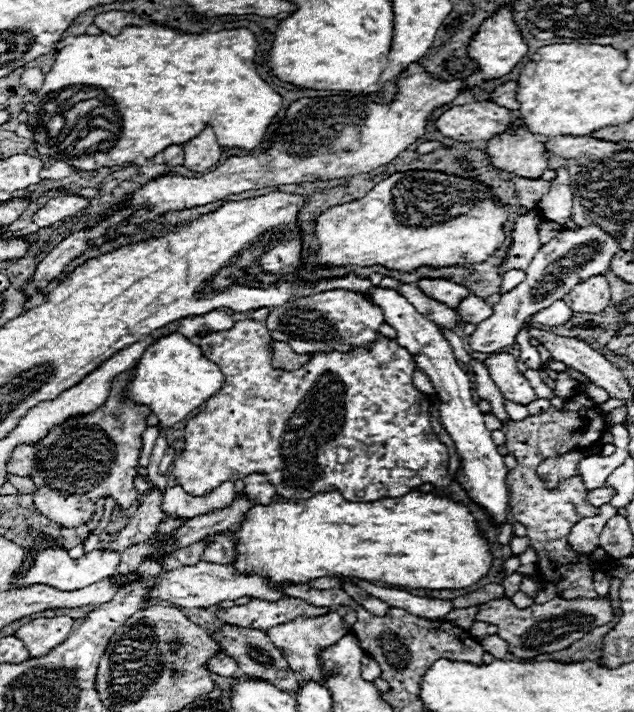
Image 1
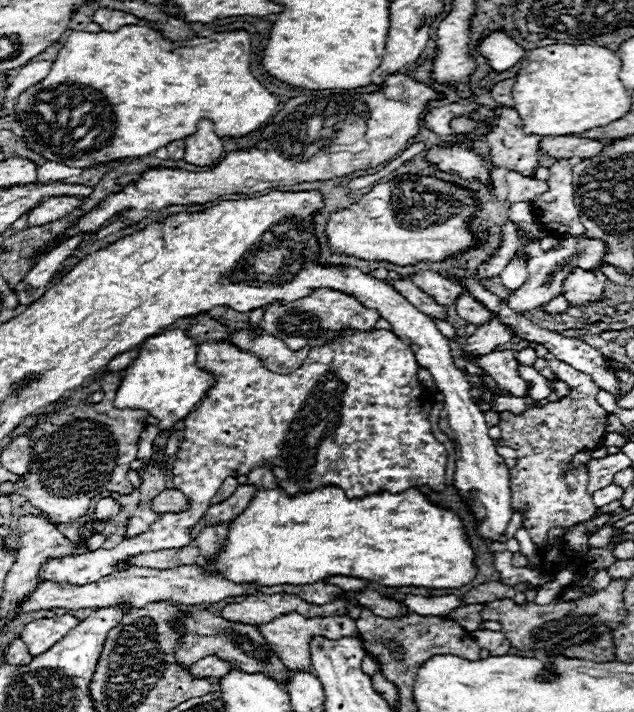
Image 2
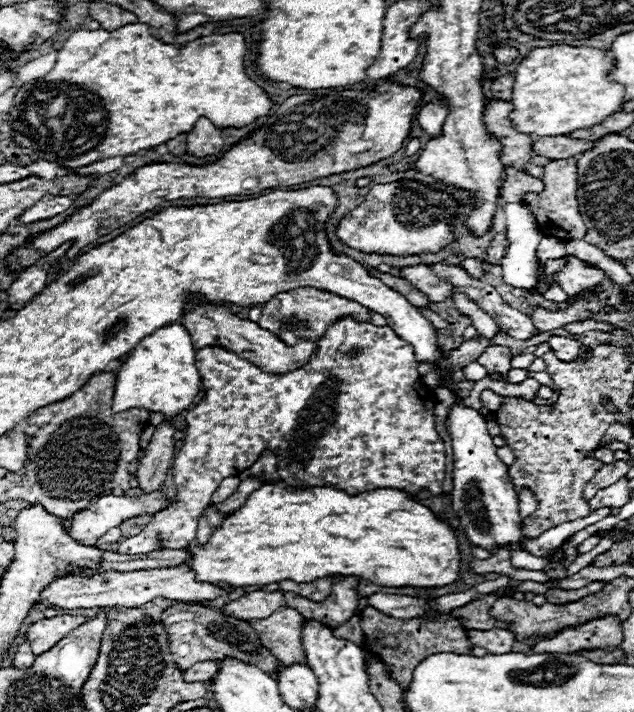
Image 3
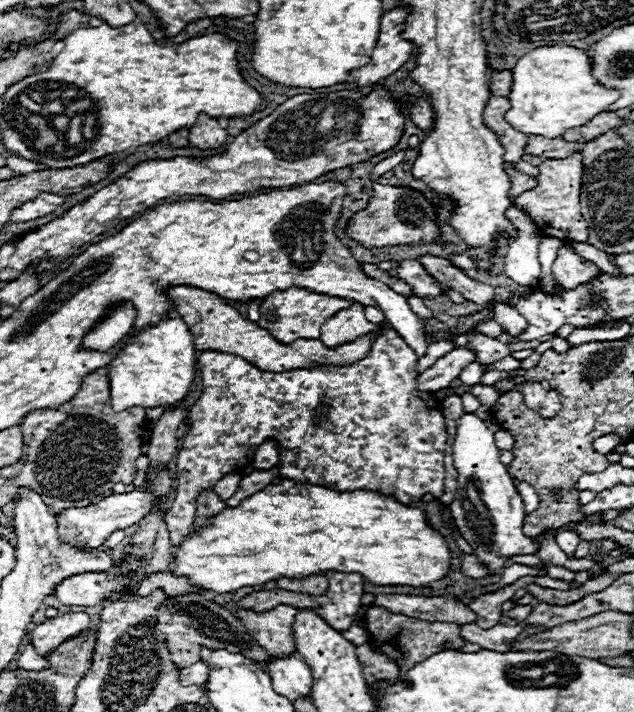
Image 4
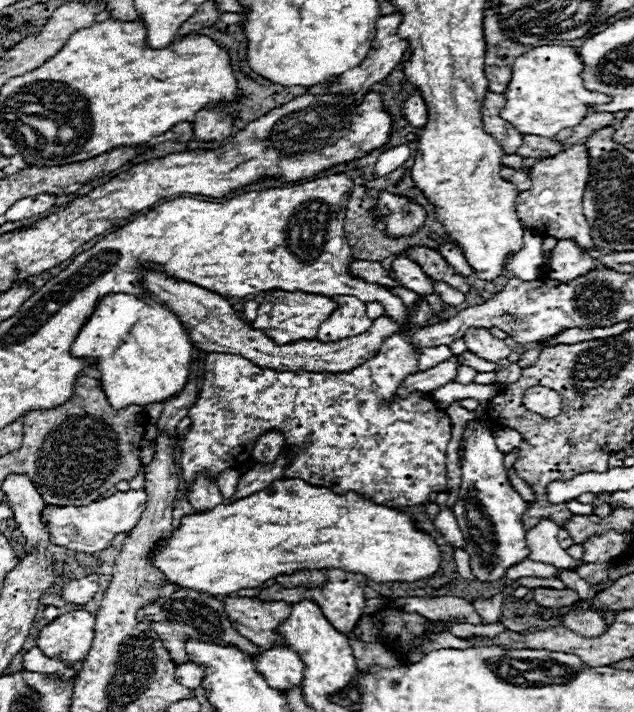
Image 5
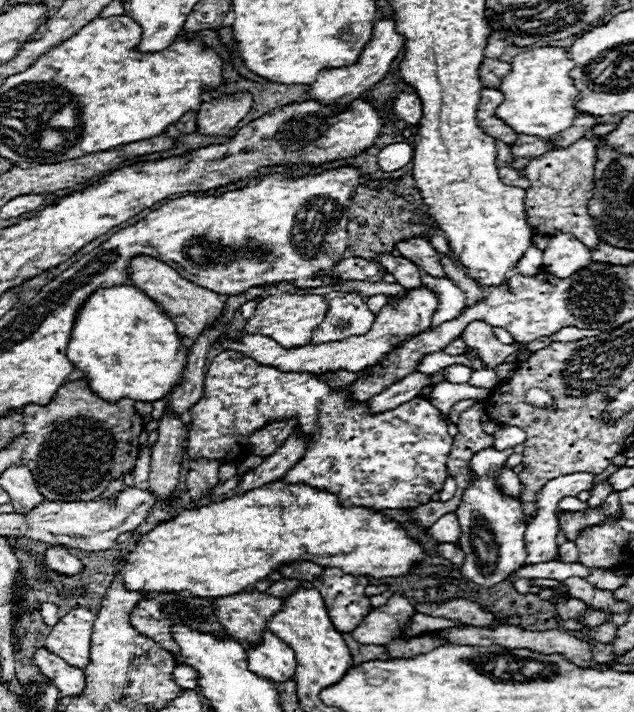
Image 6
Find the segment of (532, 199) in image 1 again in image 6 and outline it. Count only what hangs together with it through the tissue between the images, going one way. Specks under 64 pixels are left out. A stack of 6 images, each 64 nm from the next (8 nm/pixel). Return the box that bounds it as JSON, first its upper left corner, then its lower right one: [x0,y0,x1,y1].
[498,166,530,190]

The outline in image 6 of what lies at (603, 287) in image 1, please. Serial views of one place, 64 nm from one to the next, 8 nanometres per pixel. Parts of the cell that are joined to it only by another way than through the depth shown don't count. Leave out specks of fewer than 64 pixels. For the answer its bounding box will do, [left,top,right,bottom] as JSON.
[544,234,592,278]

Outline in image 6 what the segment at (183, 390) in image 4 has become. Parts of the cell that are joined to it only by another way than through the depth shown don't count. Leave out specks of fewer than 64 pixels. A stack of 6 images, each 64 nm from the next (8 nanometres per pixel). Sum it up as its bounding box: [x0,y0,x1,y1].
[68,286,188,402]

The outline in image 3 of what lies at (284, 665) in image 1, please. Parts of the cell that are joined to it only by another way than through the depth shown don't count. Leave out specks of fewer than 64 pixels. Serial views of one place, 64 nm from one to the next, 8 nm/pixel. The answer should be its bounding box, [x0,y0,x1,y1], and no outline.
[162,602,280,676]

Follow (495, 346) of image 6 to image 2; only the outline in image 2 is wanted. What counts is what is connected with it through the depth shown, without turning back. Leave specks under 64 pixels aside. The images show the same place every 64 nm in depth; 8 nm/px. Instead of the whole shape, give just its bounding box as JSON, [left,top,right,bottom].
[480,350,528,398]

